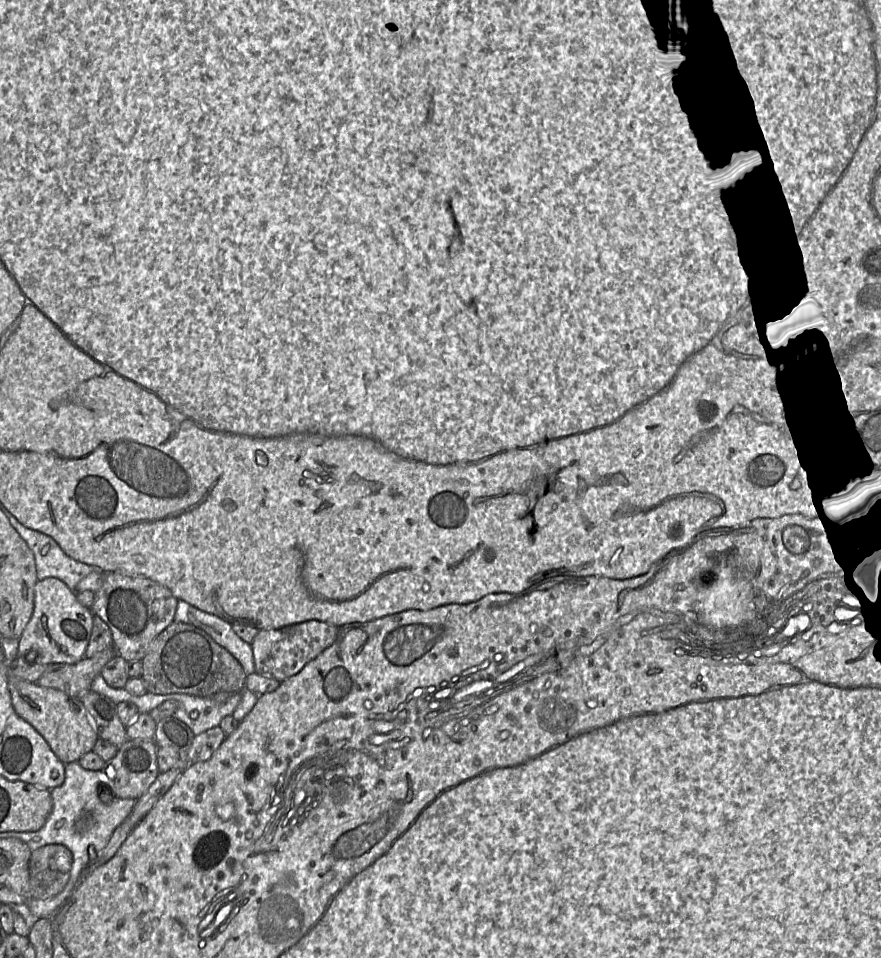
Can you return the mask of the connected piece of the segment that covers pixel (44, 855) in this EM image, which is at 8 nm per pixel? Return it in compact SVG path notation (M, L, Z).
M48 844L31 851L31 899L45 900L59 894L69 879L72 863L71 851L62 844Z

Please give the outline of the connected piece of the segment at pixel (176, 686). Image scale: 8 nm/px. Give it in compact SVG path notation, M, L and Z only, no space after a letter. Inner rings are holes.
M173 622L152 641L141 663L141 679L147 693L158 695L212 697L220 692L238 693L245 687L247 677L239 661L228 650L202 629L181 622Z

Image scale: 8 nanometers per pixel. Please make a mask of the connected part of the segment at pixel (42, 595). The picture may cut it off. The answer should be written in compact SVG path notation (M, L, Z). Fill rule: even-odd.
M54 577L38 580L34 588L33 614L19 638L17 657L42 665L77 663L85 657L93 616L90 608L79 603L76 592L61 580Z

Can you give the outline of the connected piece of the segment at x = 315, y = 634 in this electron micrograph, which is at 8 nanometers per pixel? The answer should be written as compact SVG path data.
M308 620L280 629L259 630L251 643L255 673L283 682L298 674L307 663L331 646L338 632L338 626L318 620Z

